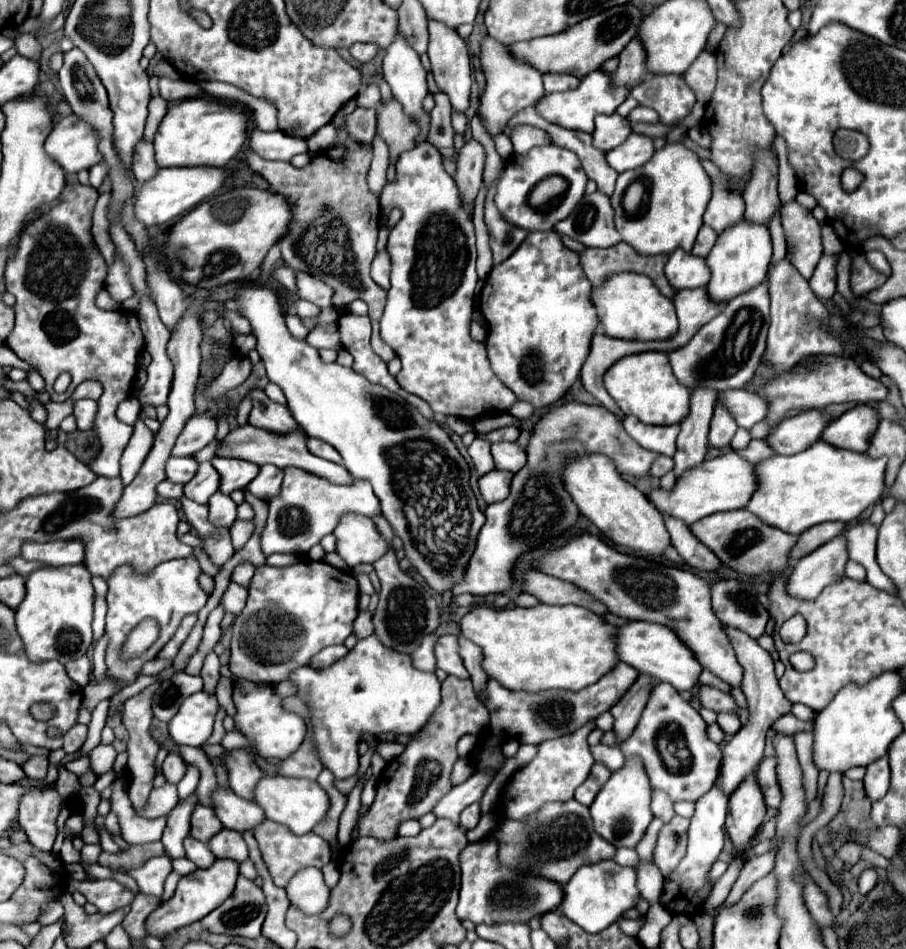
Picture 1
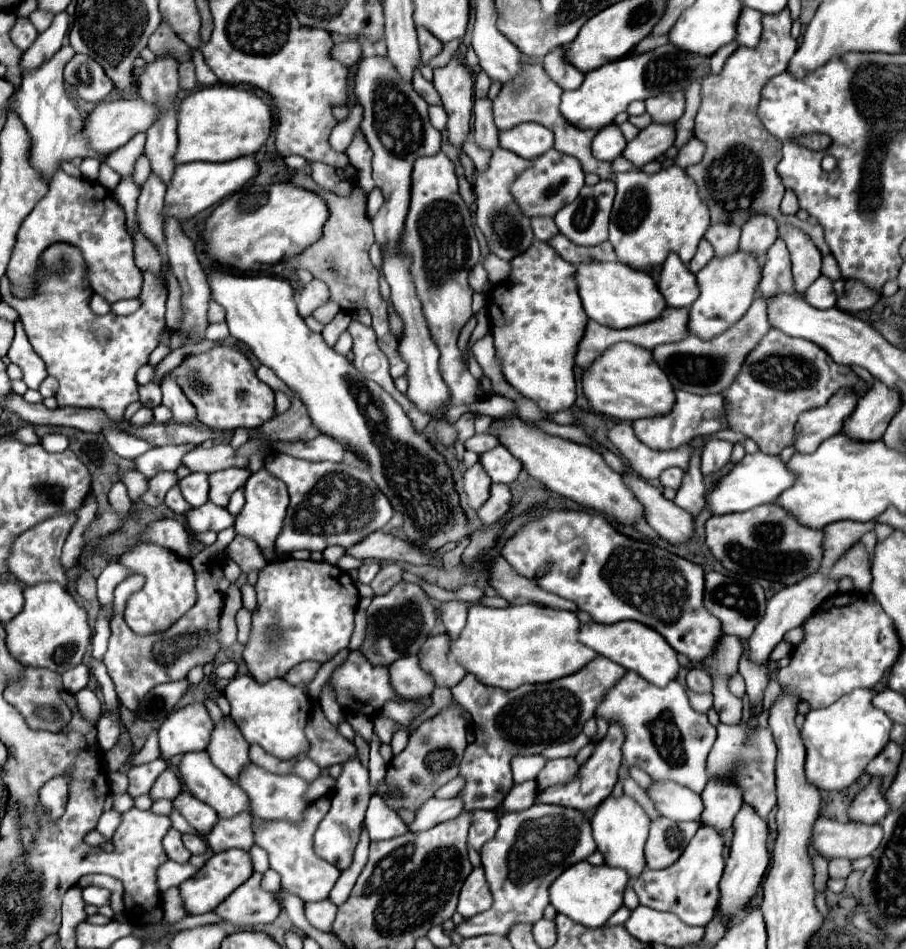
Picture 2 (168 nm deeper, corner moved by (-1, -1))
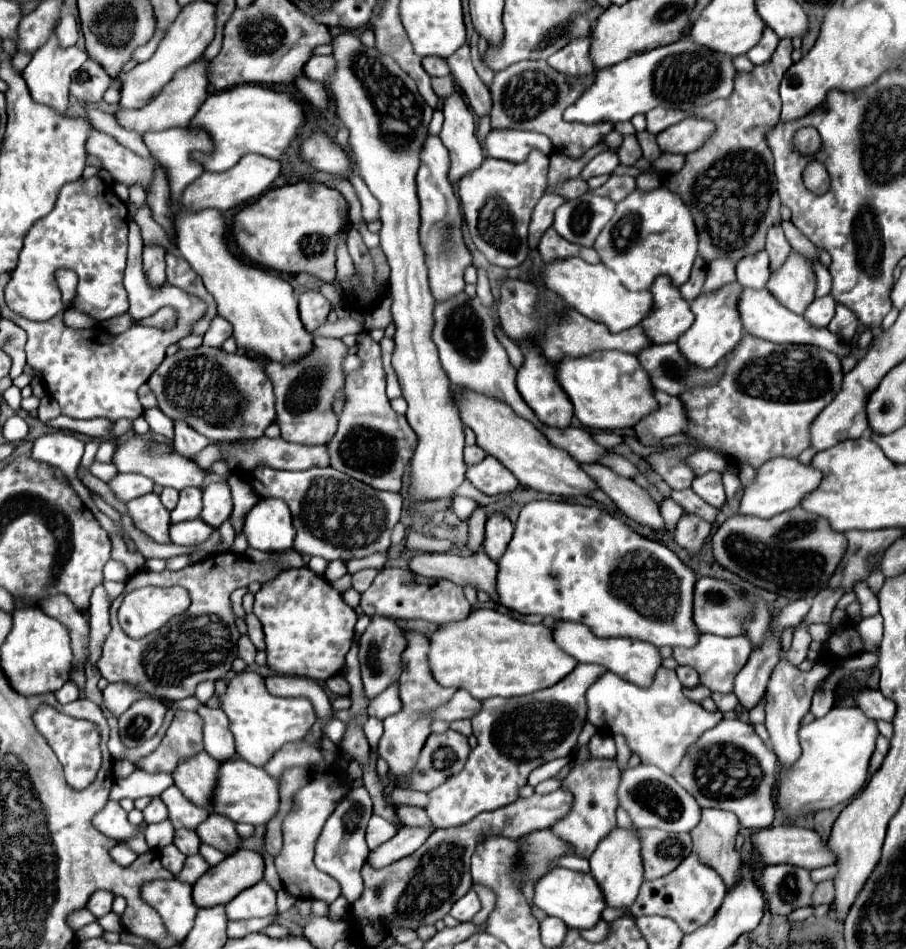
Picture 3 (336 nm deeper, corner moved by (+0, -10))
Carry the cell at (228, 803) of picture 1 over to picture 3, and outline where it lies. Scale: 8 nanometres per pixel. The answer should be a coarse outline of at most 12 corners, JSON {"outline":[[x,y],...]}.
{"outline":[[206,751],[182,759],[174,785],[210,809],[218,761]]}

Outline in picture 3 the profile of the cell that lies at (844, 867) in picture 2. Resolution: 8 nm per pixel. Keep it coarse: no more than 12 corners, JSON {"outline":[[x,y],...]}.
{"outline":[[832,881],[816,885],[812,907],[834,901]]}

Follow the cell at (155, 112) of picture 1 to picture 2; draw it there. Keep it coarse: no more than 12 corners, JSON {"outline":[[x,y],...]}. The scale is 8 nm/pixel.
{"outline":[[141,154],[135,162],[135,180],[145,182],[151,172],[151,164]]}

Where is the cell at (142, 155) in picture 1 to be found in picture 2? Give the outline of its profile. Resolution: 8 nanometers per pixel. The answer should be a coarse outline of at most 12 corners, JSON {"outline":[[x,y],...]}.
{"outline":[[151,174],[139,196],[139,228],[163,242],[165,182]]}

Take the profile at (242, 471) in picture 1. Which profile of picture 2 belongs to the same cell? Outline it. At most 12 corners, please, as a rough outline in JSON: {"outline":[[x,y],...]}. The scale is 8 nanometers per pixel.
{"outline":[[225,468],[209,476],[209,500],[227,506],[243,488],[249,468]]}

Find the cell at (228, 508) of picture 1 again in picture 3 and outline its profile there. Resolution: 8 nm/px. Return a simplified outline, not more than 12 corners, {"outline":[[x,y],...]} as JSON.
{"outline":[[200,519],[172,525],[170,539],[176,545],[204,543],[214,529]]}

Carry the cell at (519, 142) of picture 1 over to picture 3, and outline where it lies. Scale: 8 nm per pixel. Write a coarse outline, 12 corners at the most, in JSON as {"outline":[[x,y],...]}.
{"outline":[[492,129],[486,157],[524,161],[532,149],[554,151],[546,135]]}

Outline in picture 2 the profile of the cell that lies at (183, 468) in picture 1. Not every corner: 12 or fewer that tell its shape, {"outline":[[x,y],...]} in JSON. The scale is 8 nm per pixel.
{"outline":[[159,472],[149,480],[141,500],[149,506],[163,502],[179,482],[177,472]]}

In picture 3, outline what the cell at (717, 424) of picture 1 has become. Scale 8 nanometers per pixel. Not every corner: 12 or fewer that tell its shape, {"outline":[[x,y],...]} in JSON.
{"outline":[[700,475],[692,491],[712,507],[726,503],[722,475]]}

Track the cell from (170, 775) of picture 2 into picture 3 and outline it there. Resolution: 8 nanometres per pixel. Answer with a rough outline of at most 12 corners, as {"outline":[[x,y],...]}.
{"outline":[[160,797],[142,811],[144,821],[160,823],[166,821],[166,805]]}

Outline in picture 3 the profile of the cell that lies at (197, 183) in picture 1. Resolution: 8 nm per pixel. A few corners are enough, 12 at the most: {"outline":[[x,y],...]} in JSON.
{"outline":[[244,155],[230,171],[204,171],[182,195],[186,209],[256,201],[280,163]]}

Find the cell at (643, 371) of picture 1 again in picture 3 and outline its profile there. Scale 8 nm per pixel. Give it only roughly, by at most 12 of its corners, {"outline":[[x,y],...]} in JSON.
{"outline":[[636,355],[564,357],[556,381],[590,429],[656,409]]}

